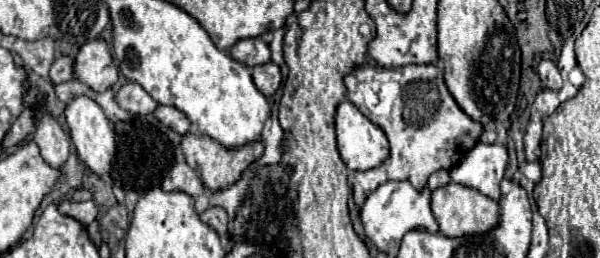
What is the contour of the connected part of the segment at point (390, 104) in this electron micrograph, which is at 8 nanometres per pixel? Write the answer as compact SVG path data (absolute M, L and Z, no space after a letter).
M354 66L350 74L344 76L346 84L346 94L348 100L376 126L384 130L390 142L390 156L376 168L366 170L366 172L350 172L348 174L348 184L352 186L354 192L354 202L362 206L364 198L380 184L386 180L410 180L414 188L424 188L426 180L432 172L436 170L450 170L452 166L458 164L458 144L460 144L460 160L462 156L478 142L482 134L482 124L474 122L468 118L456 100L450 96L444 84L444 74L438 66L400 66L400 68L382 68L382 66Z

